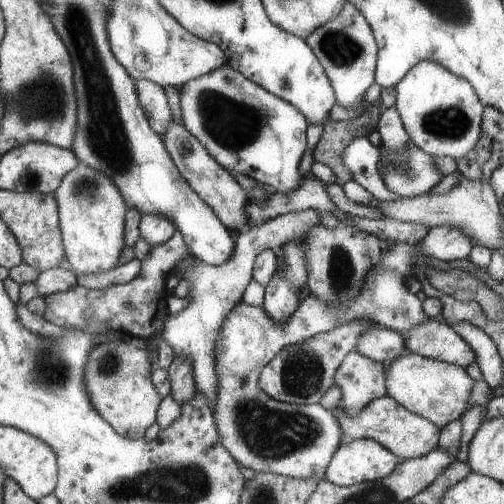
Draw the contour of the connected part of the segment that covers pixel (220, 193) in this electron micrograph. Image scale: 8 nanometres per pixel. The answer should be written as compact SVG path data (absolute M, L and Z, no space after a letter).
M172 121L162 134L163 143L171 153L172 160L179 167L183 177L192 185L202 200L218 214L220 222L232 232L248 229L245 208L249 201L249 192L236 181L233 174L208 153L208 149L182 123Z

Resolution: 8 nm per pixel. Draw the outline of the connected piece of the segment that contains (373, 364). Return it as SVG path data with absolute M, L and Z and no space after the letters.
M357 350L346 356L335 372L335 383L343 389L341 408L349 417L358 413L374 399L387 394L387 367Z

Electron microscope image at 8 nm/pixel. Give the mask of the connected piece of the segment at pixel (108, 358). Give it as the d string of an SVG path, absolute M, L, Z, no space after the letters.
M130 337L130 340L129 344L125 340L120 340L116 343L98 345L91 352L86 368L85 383L95 407L120 434L128 438L142 438L146 428L150 428L156 422L156 410L158 410L158 404L162 402L162 398L156 392L152 380L148 378L152 374L153 368L152 362L144 348L146 339Z

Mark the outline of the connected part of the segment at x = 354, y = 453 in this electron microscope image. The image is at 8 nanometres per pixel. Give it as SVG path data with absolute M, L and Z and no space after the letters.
M354 439L335 452L325 478L347 487L364 481L383 479L402 462L399 456L379 441Z

